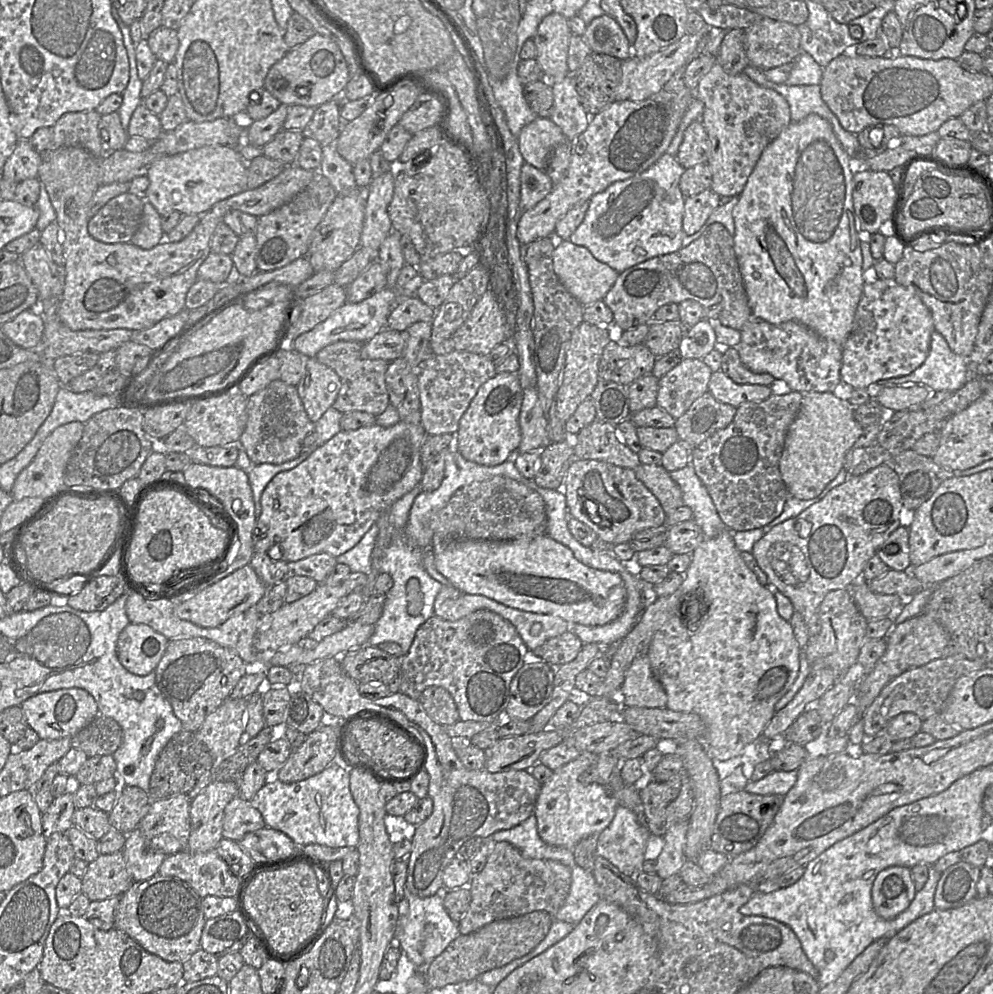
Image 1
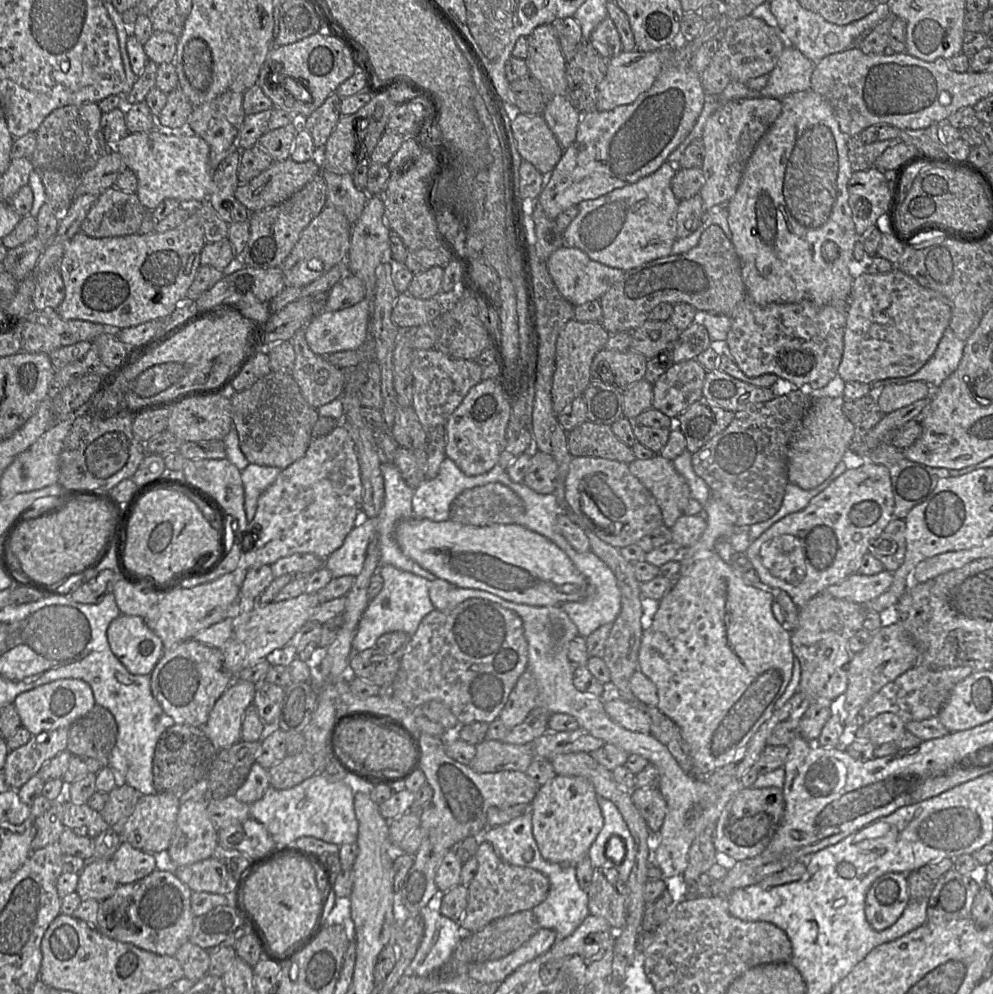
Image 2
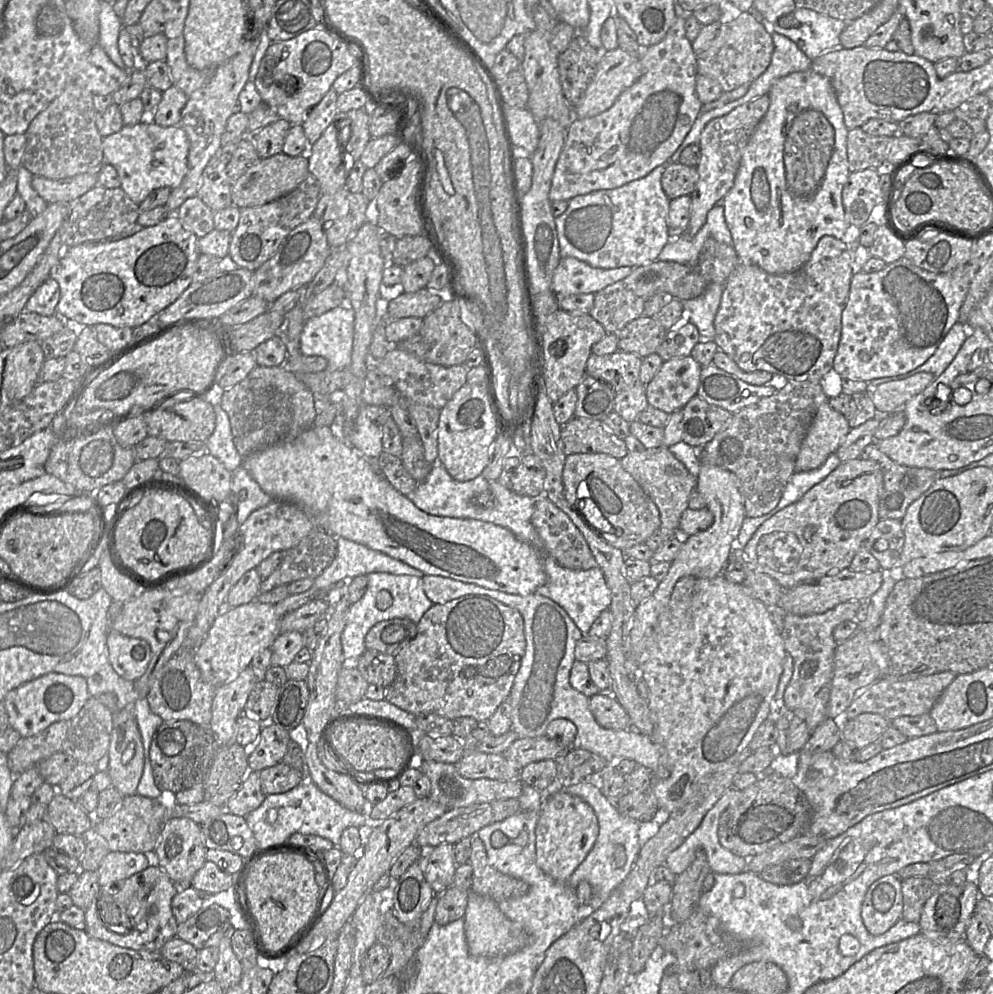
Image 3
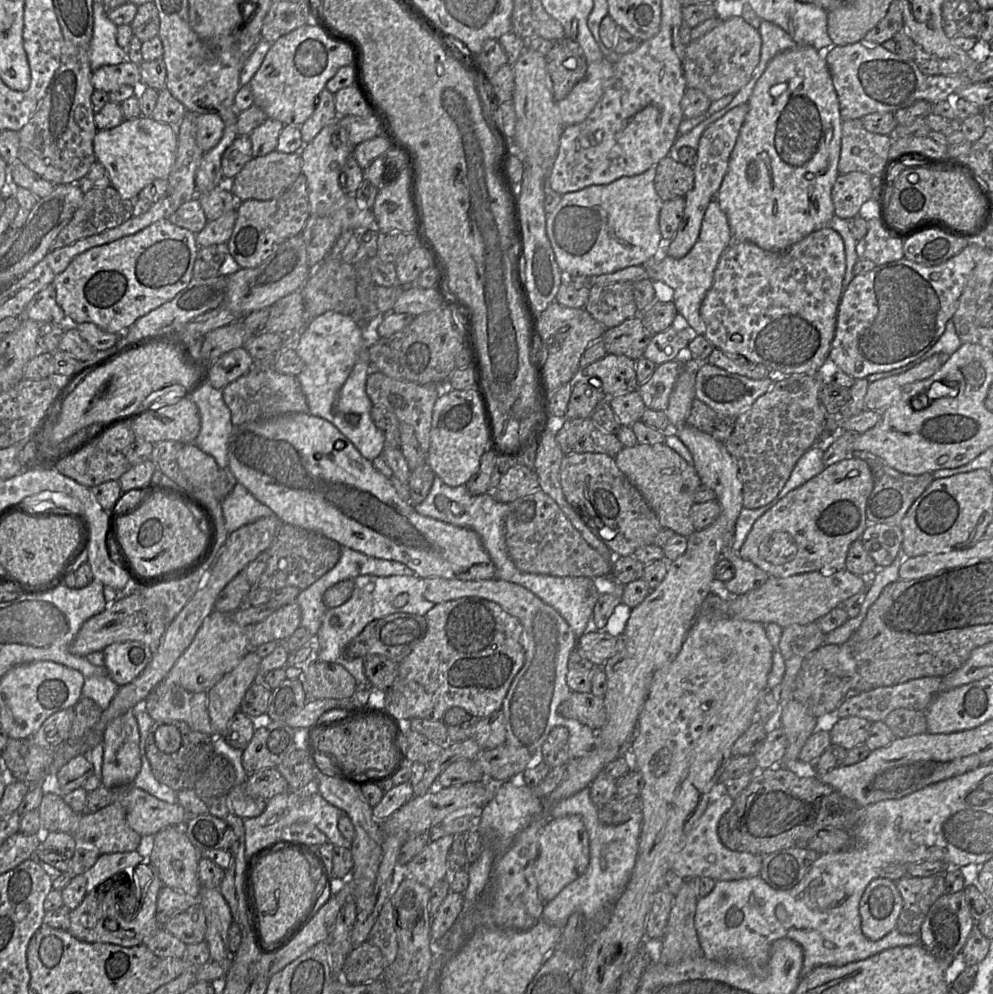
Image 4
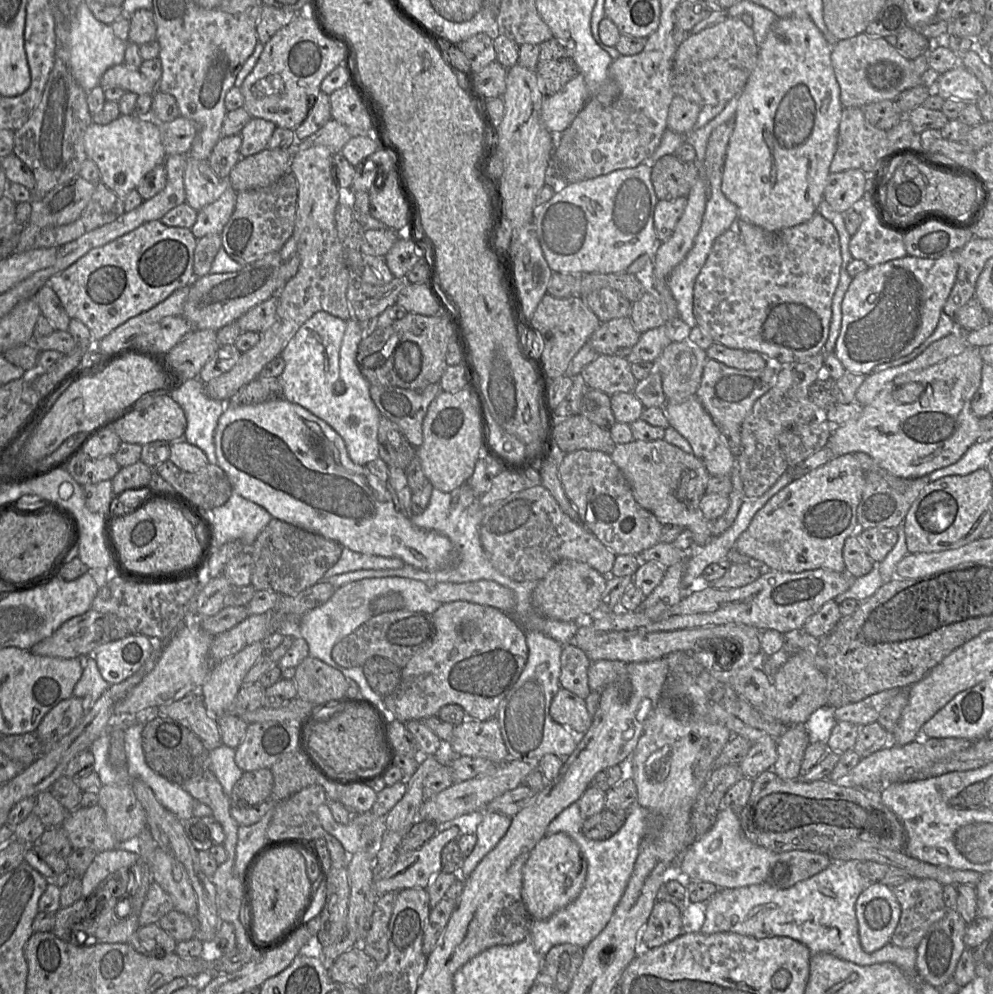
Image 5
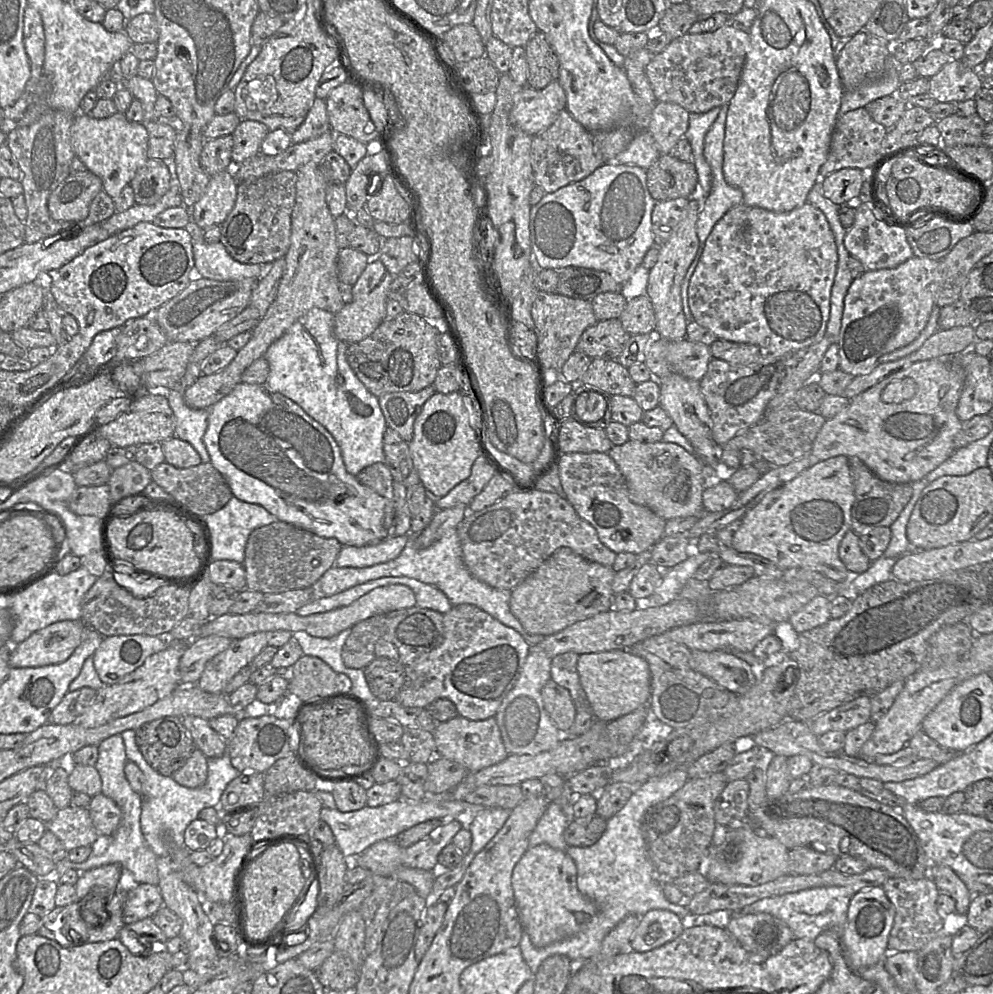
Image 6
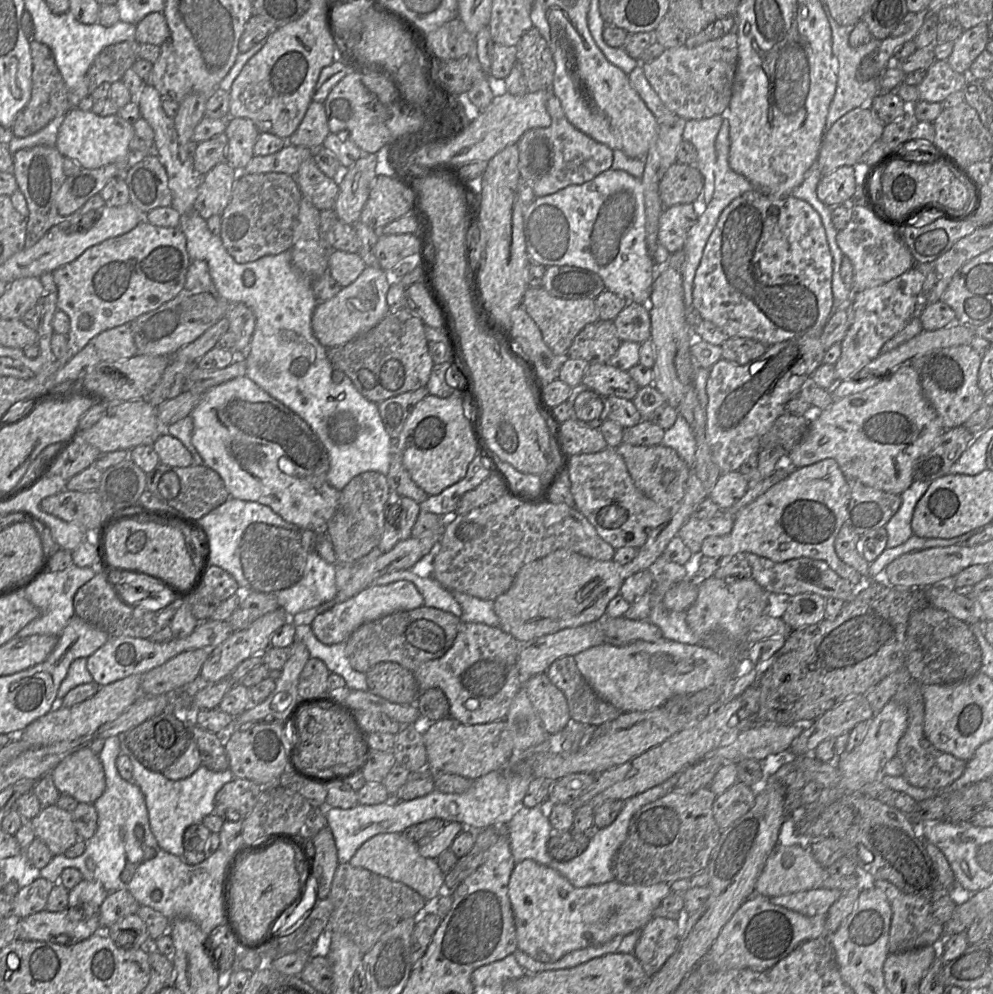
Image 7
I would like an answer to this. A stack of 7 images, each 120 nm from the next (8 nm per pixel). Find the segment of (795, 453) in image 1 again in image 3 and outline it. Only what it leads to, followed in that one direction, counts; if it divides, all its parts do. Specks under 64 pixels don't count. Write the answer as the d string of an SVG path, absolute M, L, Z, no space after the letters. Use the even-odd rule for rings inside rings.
M828 401L824 402L801 444L795 471L810 471L821 466L844 442L850 429L848 420L835 411Z

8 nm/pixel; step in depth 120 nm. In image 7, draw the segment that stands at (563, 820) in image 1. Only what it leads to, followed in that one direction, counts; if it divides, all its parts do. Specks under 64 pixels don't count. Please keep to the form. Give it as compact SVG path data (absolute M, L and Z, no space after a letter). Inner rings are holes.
M526 859L516 863L508 884L508 895L514 915L517 949L540 962L555 962L571 951L604 944L616 936L641 930L670 892L670 884L627 885L612 880L599 885L575 887L555 869Z

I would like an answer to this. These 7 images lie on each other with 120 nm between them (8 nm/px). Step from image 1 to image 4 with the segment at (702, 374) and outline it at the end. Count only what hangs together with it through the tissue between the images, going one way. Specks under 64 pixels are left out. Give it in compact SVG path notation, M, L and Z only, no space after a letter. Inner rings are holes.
M673 360L657 365L652 376L639 384L639 392L646 408L666 411L674 384L681 372L682 360Z

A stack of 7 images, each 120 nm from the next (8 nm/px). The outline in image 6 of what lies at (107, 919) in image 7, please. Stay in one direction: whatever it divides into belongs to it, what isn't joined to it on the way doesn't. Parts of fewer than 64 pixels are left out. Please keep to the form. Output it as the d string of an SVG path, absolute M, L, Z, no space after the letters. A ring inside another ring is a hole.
M139 884L125 896L123 921L125 924L131 924L151 918L163 905L163 897L158 886Z

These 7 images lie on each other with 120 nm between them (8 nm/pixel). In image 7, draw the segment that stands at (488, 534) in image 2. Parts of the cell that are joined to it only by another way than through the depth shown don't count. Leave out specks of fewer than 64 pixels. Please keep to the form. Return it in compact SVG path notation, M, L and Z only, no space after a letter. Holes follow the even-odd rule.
M241 376L207 390L190 416L193 446L204 465L220 475L232 498L261 503L300 529L326 533L329 521L338 510L341 491L331 486L327 479L328 450L298 414L248 377Z

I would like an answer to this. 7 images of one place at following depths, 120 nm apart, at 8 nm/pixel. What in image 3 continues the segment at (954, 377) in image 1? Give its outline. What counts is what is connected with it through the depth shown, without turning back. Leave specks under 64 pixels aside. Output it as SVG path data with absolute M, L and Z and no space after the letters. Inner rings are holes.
M957 321L949 330L934 354L919 367L895 376L888 377L889 382L900 381L920 372L928 372L936 378L941 375L956 357L963 343L968 337L967 327Z

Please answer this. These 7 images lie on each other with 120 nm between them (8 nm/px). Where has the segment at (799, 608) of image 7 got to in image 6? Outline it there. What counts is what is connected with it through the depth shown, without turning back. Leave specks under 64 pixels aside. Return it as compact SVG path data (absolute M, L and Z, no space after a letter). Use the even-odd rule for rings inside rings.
M817 595L787 620L797 633L824 624L831 618L831 598Z

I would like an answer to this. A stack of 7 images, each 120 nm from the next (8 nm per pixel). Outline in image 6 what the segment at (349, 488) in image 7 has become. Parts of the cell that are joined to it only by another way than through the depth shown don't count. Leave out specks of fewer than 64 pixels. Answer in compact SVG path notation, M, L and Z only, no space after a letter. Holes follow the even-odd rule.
M374 463L356 475L357 480L387 500L384 510L383 526L389 530L393 525L394 493L393 477L385 463Z

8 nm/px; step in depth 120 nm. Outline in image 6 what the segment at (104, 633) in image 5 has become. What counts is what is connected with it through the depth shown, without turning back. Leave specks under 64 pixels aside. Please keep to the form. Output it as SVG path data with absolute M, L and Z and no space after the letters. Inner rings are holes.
M63 620L32 633L23 642L12 645L8 663L13 668L41 667L66 661L81 643L84 623L80 620Z

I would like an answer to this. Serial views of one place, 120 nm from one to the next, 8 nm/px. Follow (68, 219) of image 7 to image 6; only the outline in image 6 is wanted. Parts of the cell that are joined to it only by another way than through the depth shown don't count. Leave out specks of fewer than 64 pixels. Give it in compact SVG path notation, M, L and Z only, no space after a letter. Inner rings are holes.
M49 110L43 114L36 122L29 126L11 125L7 128L7 142L9 149L15 157L22 171L20 182L23 186L23 195L27 207L27 218L25 220L25 243L32 244L43 241L47 238L62 236L65 232L71 231L70 235L79 233L82 227L99 224L116 213L114 200L104 191L101 190L92 200L89 213L83 222L56 221L48 210L48 199L57 186L70 175L70 165L75 157L71 144L71 126L75 115L70 115L60 110Z

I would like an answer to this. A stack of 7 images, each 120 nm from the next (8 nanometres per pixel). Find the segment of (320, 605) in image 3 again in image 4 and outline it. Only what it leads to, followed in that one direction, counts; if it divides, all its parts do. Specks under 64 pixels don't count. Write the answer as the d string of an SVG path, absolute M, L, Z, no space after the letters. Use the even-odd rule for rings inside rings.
M296 602L284 605L264 620L245 626L250 649L270 641L285 641L301 625L301 610Z

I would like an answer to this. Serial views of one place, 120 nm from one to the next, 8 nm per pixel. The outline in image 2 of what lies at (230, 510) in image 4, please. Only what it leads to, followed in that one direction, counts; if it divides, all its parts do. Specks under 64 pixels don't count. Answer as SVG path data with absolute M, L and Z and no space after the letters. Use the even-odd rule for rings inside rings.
M251 463L241 471L244 486L244 508L249 523L256 514L258 498L274 483L281 471L280 468Z

